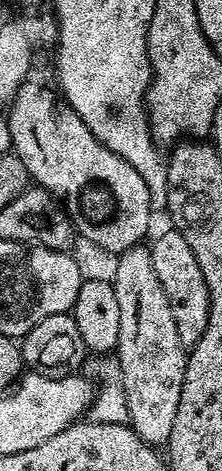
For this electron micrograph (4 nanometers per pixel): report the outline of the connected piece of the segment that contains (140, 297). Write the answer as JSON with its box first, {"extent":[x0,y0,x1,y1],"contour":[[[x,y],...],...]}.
{"extent":[112,245,187,448],"contour":[[[145,245],[129,246],[117,255],[112,281],[116,292],[116,305],[120,308],[120,340],[116,357],[122,390],[126,393],[128,404],[128,423],[130,429],[138,433],[138,438],[147,446],[162,448],[169,443],[172,420],[175,419],[176,404],[180,400],[180,388],[184,378],[187,351],[182,345],[180,336],[176,336],[176,322],[172,320],[172,312],[168,308],[168,296],[164,296],[164,288],[152,268],[152,256]]]}

